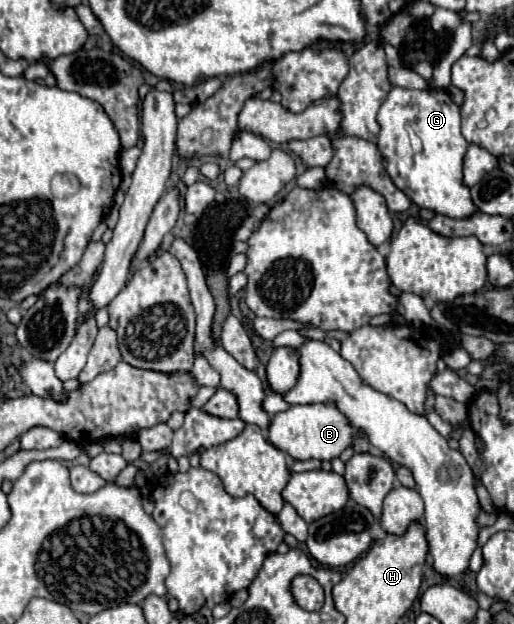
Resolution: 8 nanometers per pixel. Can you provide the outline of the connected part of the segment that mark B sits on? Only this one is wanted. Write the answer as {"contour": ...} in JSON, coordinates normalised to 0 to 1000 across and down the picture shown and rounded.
{"contour":[[[652,646],[566,649],[558,659],[535,662],[519,688],[519,707],[531,716],[566,729],[574,739],[597,739],[597,736],[648,739],[675,716],[687,716],[691,700],[710,700],[710,697],[679,678],[679,671],[656,655]]]}

